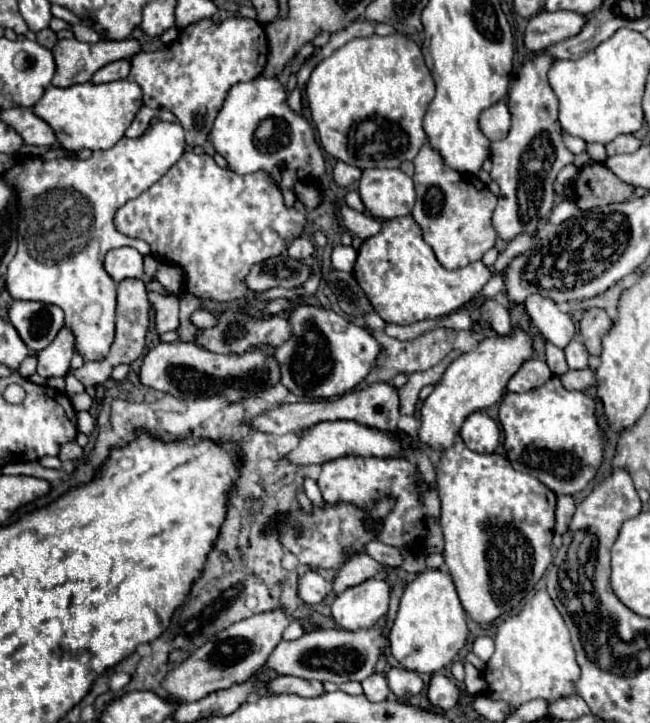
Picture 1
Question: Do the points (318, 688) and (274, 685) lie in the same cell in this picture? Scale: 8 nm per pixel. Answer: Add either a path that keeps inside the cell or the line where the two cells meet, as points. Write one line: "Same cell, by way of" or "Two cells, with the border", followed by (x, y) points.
Same cell, by way of (304, 688)

